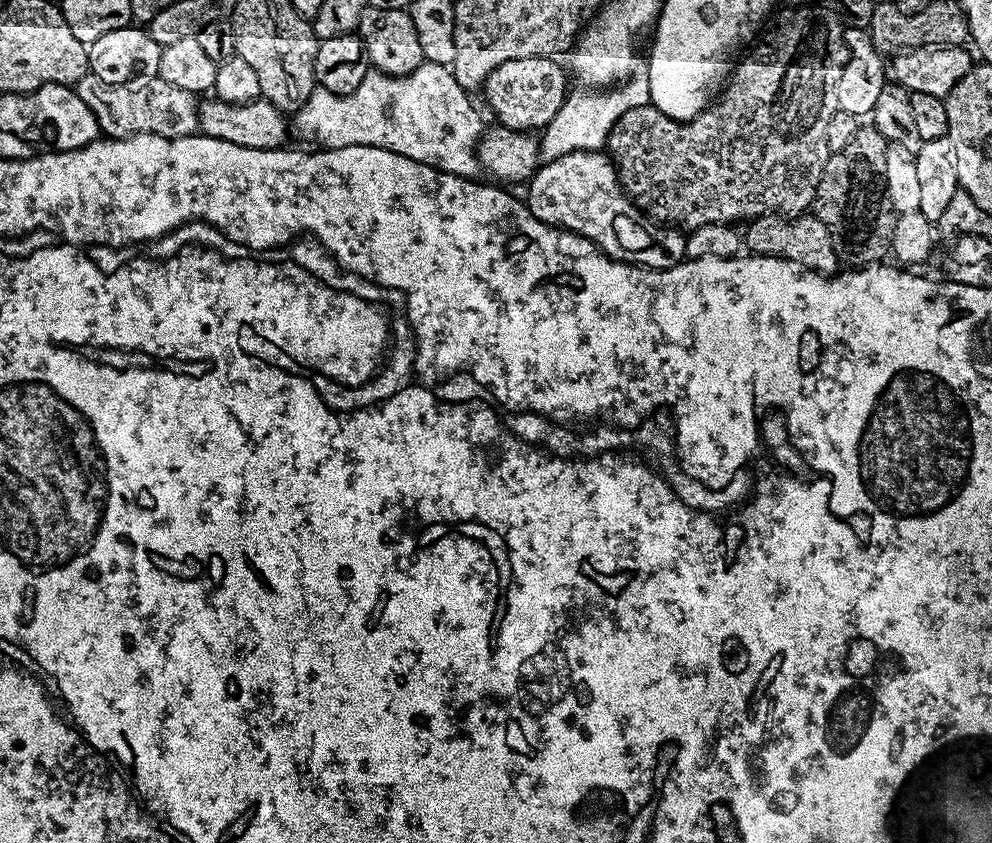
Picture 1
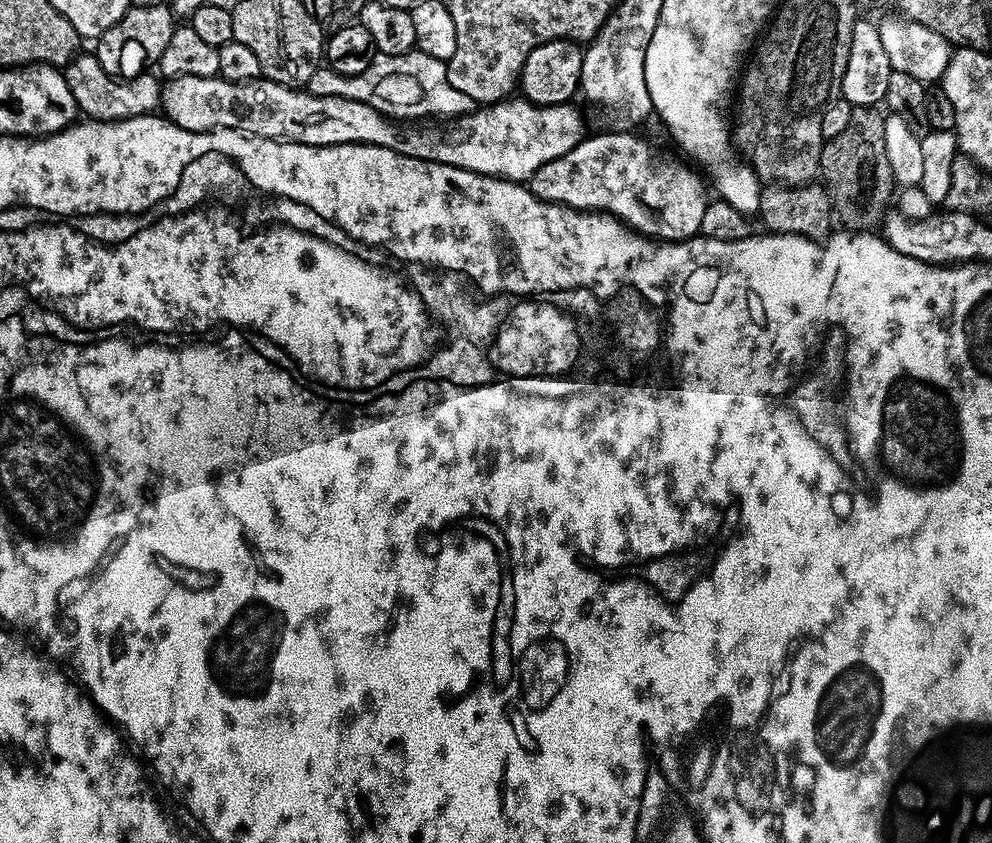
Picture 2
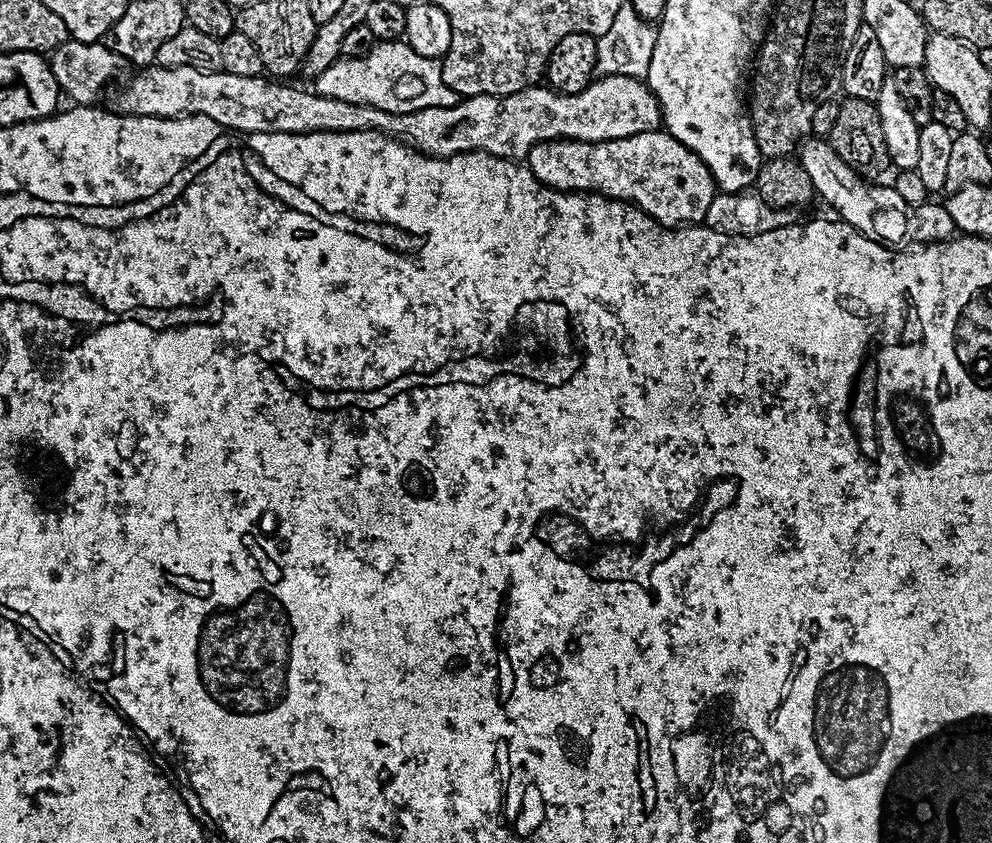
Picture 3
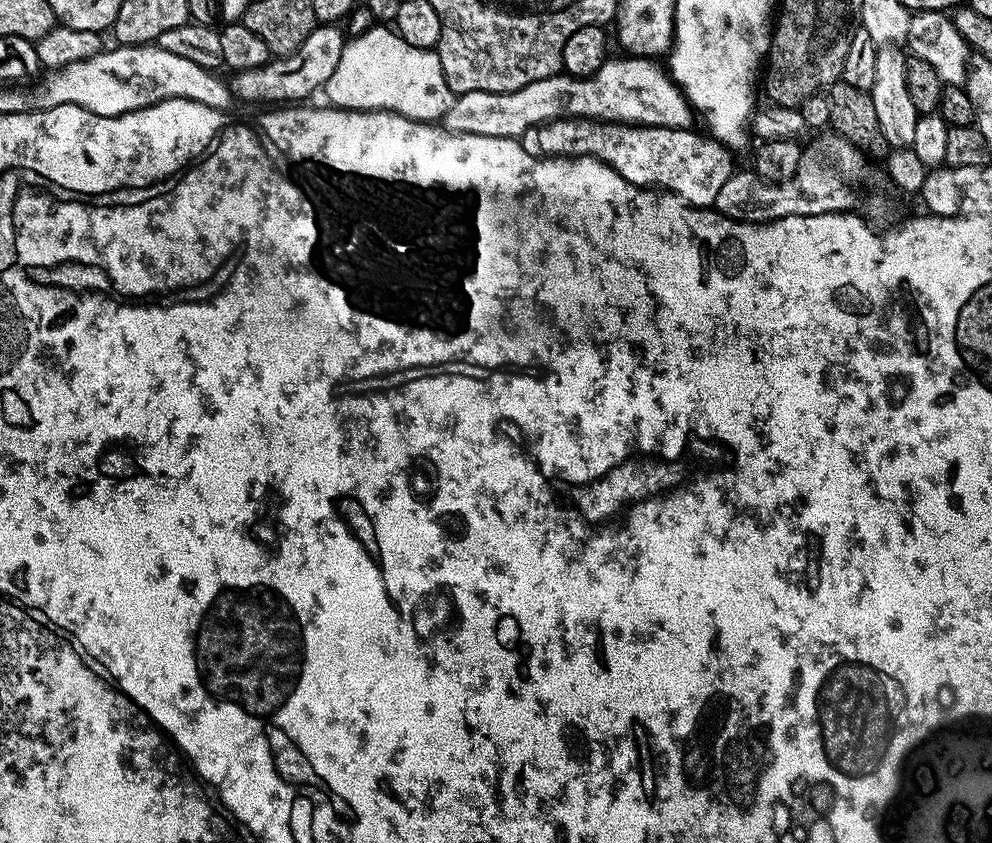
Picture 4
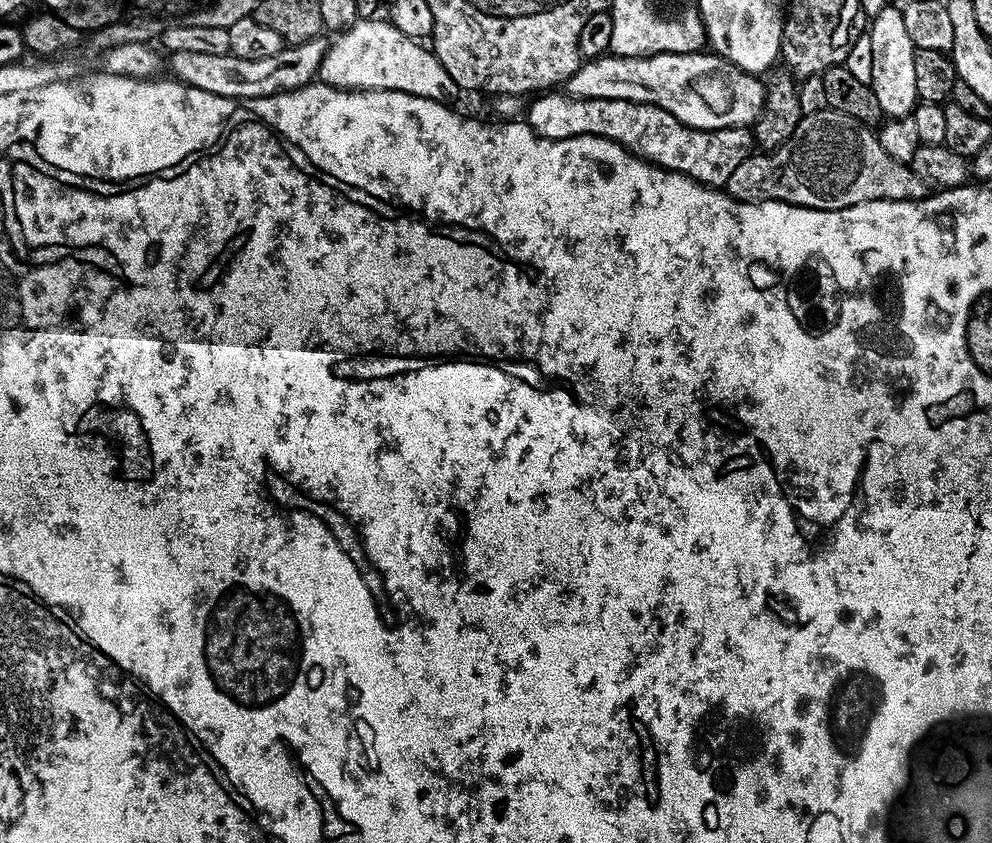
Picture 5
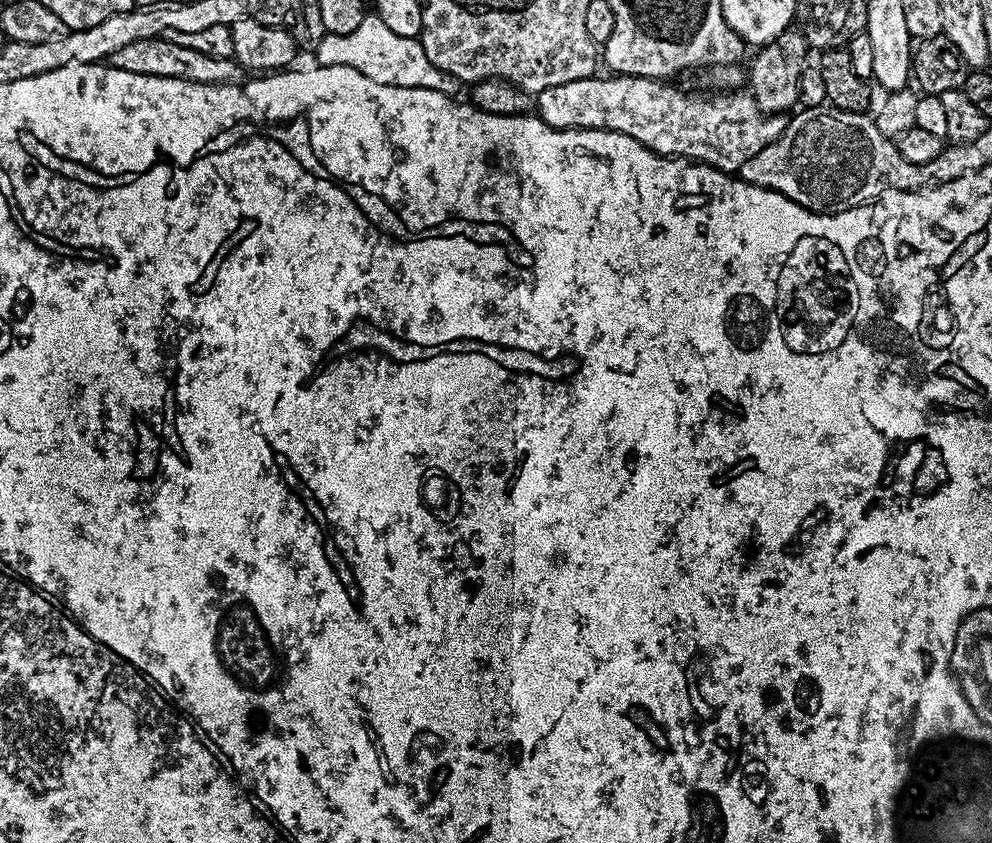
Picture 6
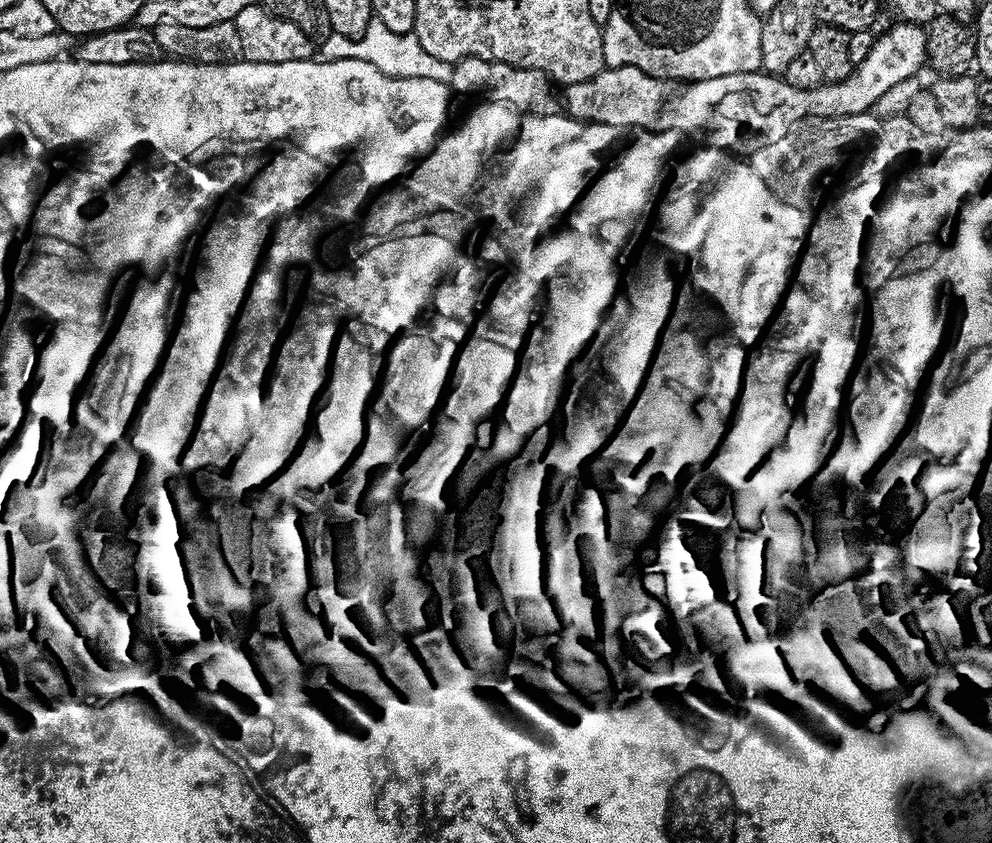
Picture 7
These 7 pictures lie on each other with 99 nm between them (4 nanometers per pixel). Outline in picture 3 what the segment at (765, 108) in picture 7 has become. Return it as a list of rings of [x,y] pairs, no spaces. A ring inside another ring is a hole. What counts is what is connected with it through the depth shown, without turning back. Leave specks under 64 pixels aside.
[[[667,130],[613,140],[538,142],[527,154],[526,167],[548,188],[557,188],[559,192],[591,190],[626,200],[669,226],[692,226],[703,221],[718,191],[706,162]]]

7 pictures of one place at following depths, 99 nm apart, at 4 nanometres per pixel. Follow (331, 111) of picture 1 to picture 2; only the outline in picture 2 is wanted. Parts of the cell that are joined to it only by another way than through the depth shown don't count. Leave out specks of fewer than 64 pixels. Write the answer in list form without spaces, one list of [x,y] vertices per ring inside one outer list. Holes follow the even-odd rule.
[[[419,50],[401,56],[377,55],[372,64],[357,76],[340,76],[334,69],[321,66],[316,69],[306,88],[314,96],[341,96],[357,100],[369,104],[389,118],[401,116],[404,120],[412,120],[415,116],[455,118],[468,115],[474,108],[474,101],[469,96],[450,86],[447,63],[430,58],[430,54]]]

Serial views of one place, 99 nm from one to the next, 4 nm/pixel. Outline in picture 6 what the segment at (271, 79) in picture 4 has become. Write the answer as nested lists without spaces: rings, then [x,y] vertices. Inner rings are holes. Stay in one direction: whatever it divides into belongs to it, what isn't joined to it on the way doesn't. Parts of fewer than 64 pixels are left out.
[[[163,36],[141,38],[138,42],[129,42],[126,46],[114,50],[107,63],[118,70],[126,70],[129,74],[146,74],[154,78],[182,78],[190,82],[203,84],[238,84],[245,79],[246,70],[233,58],[214,58],[210,54],[201,54],[198,50],[189,50],[186,46],[178,46],[178,42],[170,42]]]

